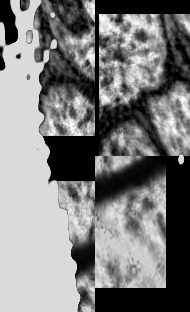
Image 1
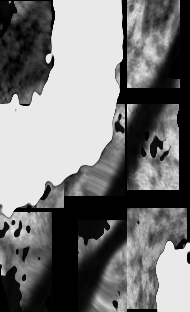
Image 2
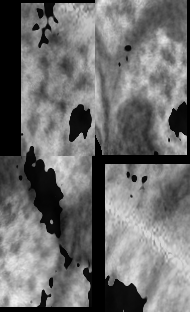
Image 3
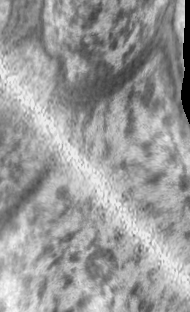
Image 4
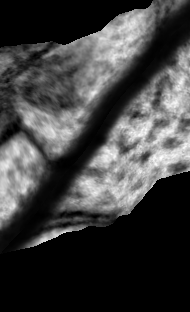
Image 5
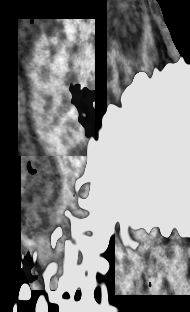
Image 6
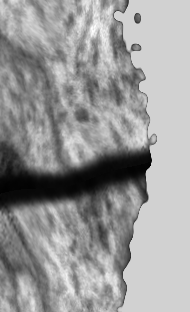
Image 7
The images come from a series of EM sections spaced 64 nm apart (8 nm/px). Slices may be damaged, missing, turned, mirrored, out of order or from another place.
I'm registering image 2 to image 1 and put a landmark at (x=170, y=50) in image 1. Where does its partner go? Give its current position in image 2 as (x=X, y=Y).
(x=43, y=37)

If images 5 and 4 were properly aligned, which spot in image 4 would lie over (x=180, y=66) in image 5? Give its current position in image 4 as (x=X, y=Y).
(x=117, y=264)

